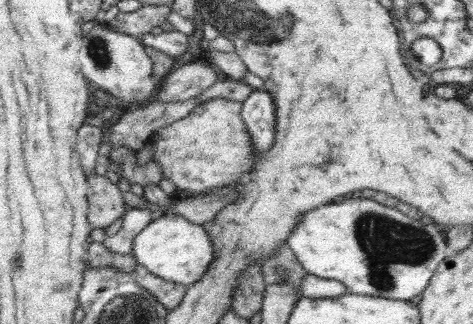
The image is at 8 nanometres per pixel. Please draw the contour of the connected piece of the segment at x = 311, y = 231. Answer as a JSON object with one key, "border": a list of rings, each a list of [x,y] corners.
{"border":[[[357,197],[341,198],[305,212],[286,244],[307,273],[337,280],[347,288],[347,293],[409,302],[427,288],[438,264],[450,254],[446,237],[437,224],[424,224],[405,216],[400,210]]]}

